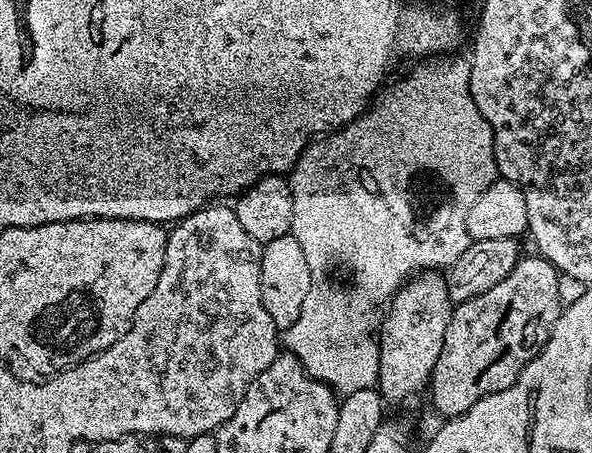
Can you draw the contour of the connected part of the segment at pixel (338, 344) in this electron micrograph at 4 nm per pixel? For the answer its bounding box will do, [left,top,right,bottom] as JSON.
[284,59,499,395]

